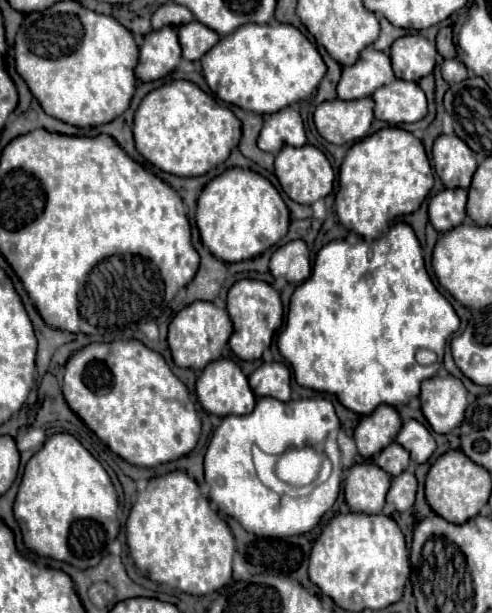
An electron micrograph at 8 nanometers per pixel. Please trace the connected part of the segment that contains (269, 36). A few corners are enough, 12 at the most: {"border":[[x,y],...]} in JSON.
{"border":[[241,25],[201,57],[253,113],[307,99],[327,67],[293,25]]}

